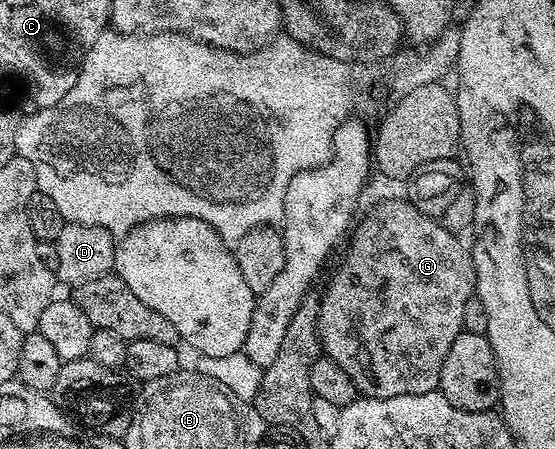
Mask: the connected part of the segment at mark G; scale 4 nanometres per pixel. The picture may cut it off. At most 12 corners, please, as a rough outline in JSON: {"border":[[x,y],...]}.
{"border":[[390,197],[353,226],[318,344],[361,396],[438,389],[474,258]]}

